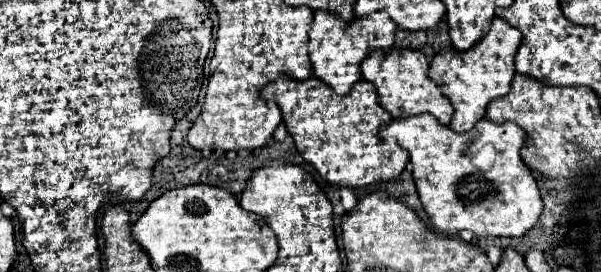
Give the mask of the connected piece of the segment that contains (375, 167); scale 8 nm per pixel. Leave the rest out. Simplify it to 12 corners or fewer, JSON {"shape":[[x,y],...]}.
{"shape":[[280,77],[274,101],[324,181],[400,177],[408,153],[380,139],[374,85],[340,97]]}

